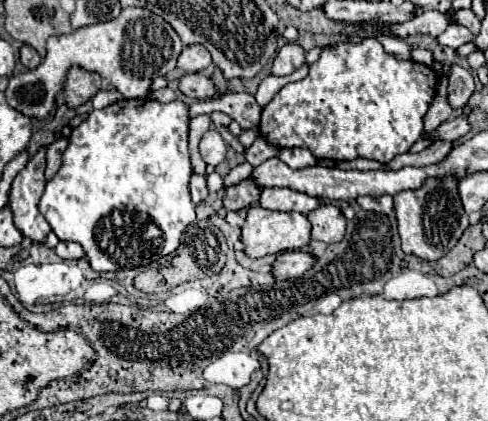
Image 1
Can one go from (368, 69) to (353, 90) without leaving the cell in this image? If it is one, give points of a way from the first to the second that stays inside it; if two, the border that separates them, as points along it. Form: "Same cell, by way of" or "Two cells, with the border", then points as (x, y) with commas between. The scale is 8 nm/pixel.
Same cell, by way of (356, 77)

